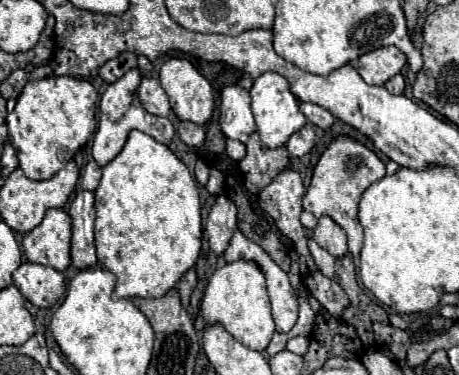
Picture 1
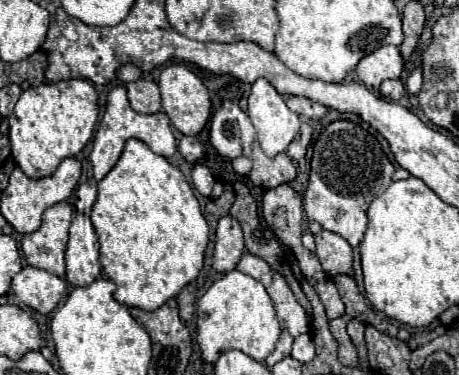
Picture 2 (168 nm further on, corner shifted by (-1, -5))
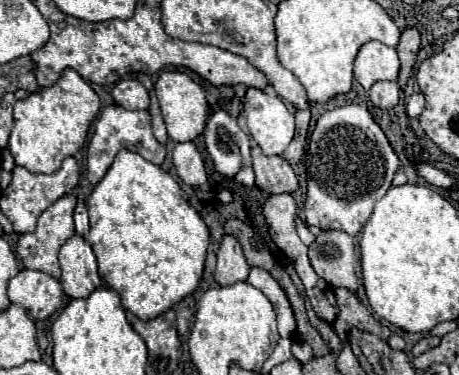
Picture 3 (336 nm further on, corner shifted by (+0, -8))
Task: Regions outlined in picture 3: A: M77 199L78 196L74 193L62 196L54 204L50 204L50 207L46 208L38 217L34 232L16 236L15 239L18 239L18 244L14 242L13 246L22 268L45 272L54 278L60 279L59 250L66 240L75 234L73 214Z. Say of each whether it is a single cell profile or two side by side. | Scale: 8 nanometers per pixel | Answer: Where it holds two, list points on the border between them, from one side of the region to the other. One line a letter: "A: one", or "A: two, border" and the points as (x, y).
A: one

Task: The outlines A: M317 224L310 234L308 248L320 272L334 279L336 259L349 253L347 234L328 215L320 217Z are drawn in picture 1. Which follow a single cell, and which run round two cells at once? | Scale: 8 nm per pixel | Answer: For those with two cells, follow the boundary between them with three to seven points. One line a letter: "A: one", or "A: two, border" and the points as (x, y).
A: two, border (310, 238), (323, 247), (336, 258)

